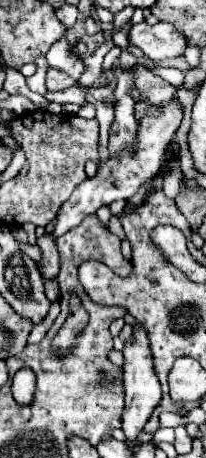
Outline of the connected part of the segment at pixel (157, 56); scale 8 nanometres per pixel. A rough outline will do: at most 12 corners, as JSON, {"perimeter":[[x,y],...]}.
{"perimeter":[[170,23],[132,25],[130,43],[154,61],[180,57],[186,37]]}

